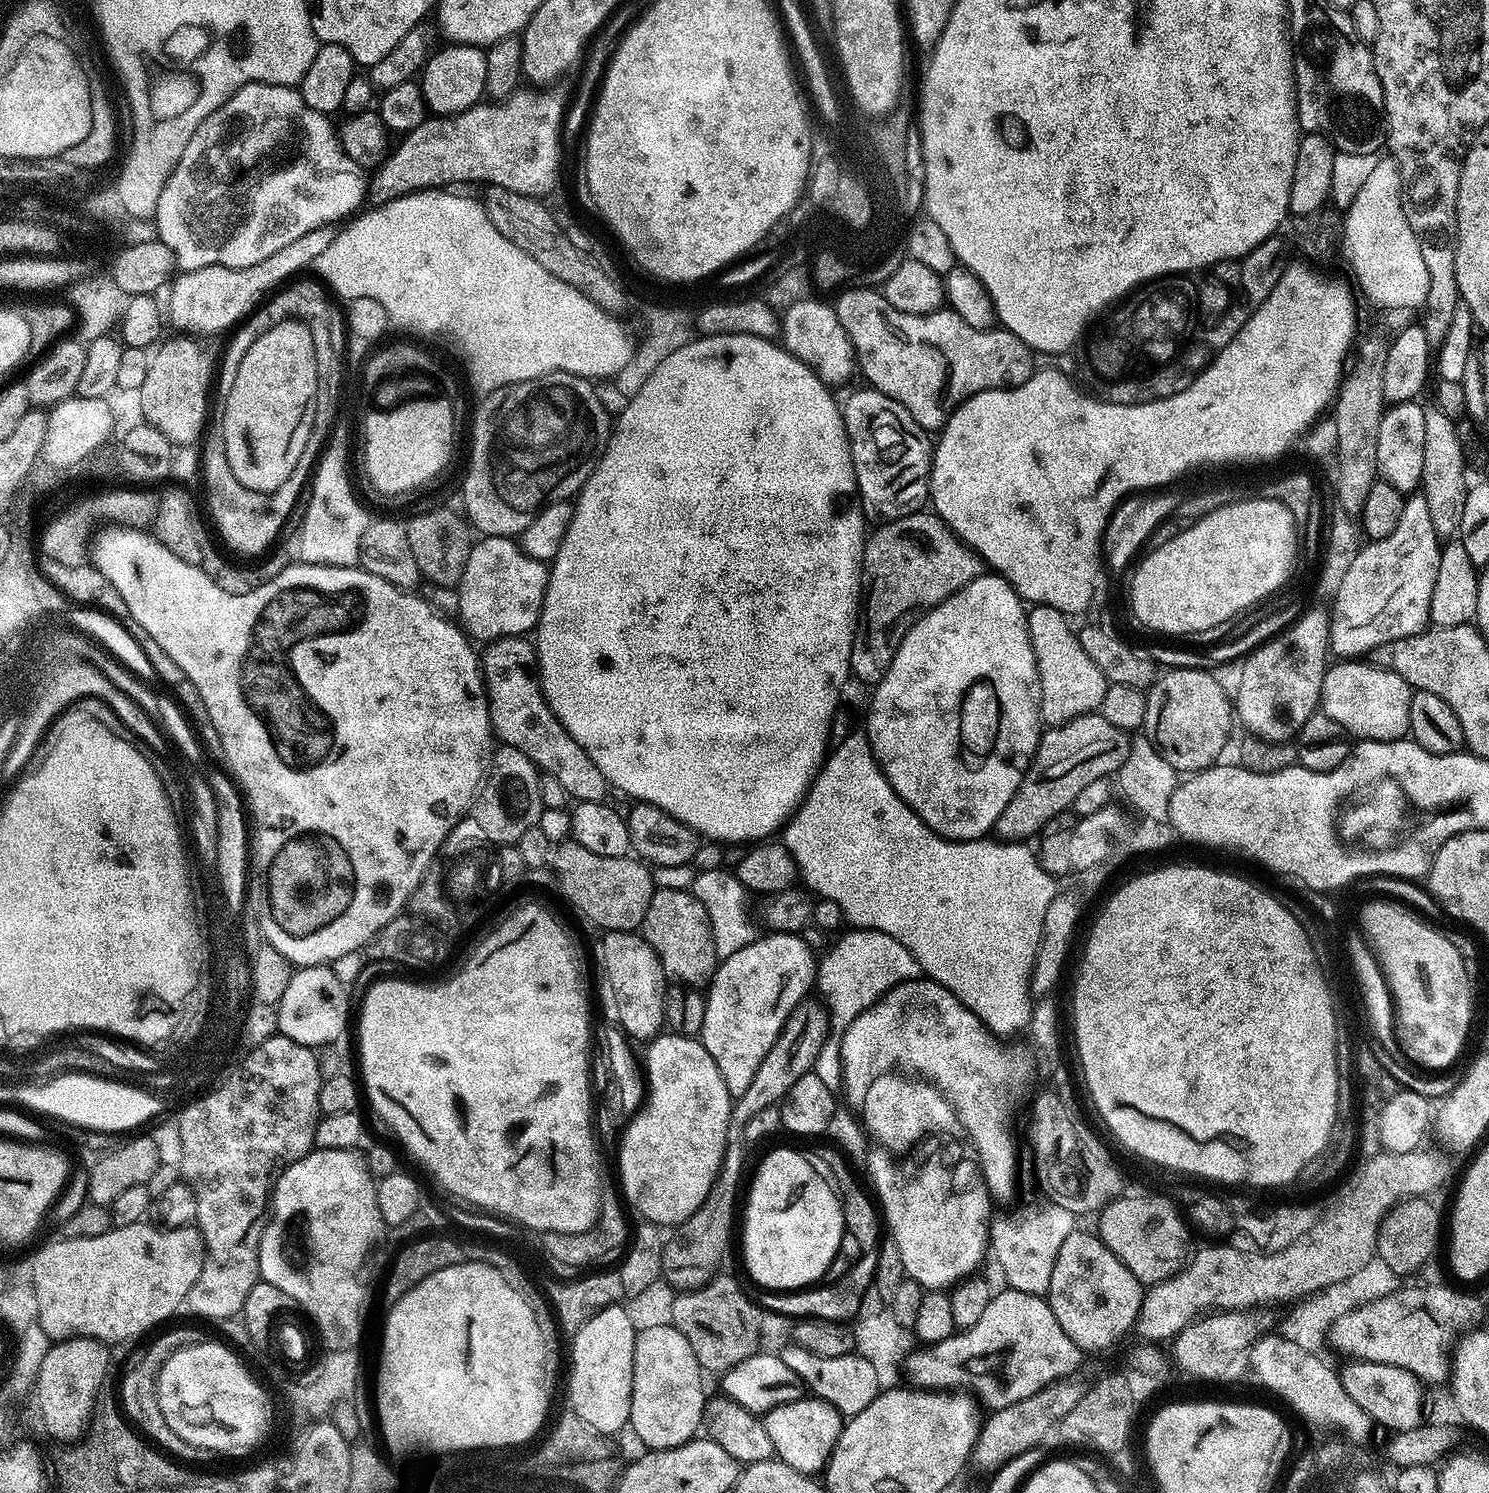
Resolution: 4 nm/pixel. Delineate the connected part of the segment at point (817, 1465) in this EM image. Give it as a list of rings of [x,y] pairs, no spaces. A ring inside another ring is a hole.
[[[801,1398],[783,1404],[763,1413],[762,1419],[766,1426],[766,1434],[770,1434],[775,1459],[786,1462],[786,1466],[794,1466],[794,1470],[810,1477],[823,1473],[832,1457],[840,1431],[845,1426],[845,1421],[837,1408],[815,1398]]]

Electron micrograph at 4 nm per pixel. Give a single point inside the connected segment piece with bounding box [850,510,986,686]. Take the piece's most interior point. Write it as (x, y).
(912, 564)

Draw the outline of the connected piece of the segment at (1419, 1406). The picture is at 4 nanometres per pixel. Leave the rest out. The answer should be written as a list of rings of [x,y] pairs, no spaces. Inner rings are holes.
[[[1357,1360],[1345,1364],[1348,1365],[1344,1369],[1341,1367],[1338,1375],[1346,1394],[1354,1398],[1354,1402],[1372,1417],[1379,1427],[1381,1424],[1382,1427],[1389,1428],[1389,1433],[1392,1434],[1420,1427],[1425,1419],[1426,1388],[1417,1376],[1410,1374],[1410,1370],[1389,1364],[1375,1364],[1369,1360]]]

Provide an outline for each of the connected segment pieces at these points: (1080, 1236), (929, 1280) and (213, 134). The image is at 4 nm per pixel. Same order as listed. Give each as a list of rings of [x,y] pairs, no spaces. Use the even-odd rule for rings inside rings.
[[[1072,1231],[1062,1242],[1046,1295],[1058,1326],[1085,1353],[1100,1352],[1135,1329],[1145,1289],[1128,1267],[1100,1240],[1095,1231]]]
[[[925,1190],[891,1191],[882,1193],[880,1200],[878,1196],[878,1204],[882,1209],[883,1223],[892,1227],[890,1239],[898,1246],[898,1254],[902,1254],[902,1266],[908,1278],[916,1280],[924,1290],[948,1290],[979,1269],[976,1267],[983,1262],[984,1252],[986,1256],[990,1248],[989,1229],[994,1216],[994,1200],[987,1191],[982,1190],[978,1194],[970,1194],[966,1190],[953,1194]]]
[[[248,83],[236,91],[222,107],[208,115],[201,126],[194,130],[190,141],[187,142],[186,149],[182,152],[182,157],[179,158],[174,171],[171,172],[156,207],[154,225],[156,224],[158,230],[157,237],[173,252],[177,267],[183,271],[192,271],[212,265],[244,269],[246,266],[254,266],[255,263],[270,258],[275,251],[282,250],[295,239],[312,233],[314,229],[332,226],[347,219],[349,216],[340,212],[340,200],[344,200],[344,196],[340,196],[340,192],[344,192],[344,180],[348,180],[348,192],[352,192],[352,184],[360,184],[360,188],[367,192],[369,181],[359,165],[342,148],[339,133],[330,121],[332,120],[327,115],[310,108],[304,102],[299,89],[268,83]]]

